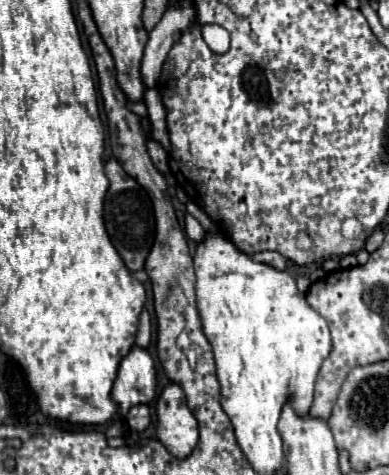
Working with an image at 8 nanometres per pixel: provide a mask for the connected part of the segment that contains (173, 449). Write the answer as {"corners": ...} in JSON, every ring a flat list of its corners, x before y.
{"corners":[[169,384,155,404,157,438,175,456,187,458,199,440,197,420,185,404,185,394,179,384]]}

